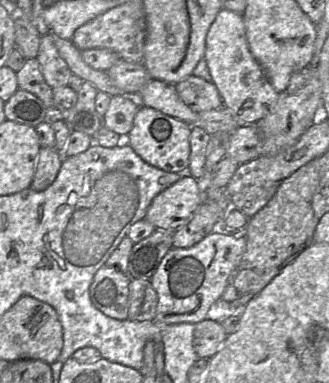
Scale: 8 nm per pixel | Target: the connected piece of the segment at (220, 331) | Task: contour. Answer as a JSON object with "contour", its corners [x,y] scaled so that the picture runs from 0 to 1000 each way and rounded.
{"contour":[[[626,830],[590,851],[587,903],[605,935],[638,937],[687,888],[690,872],[660,833]]]}

